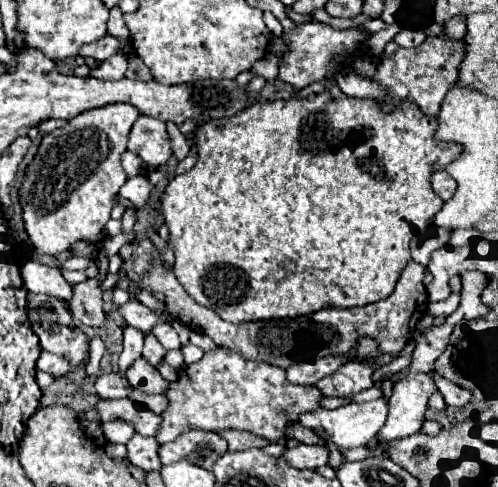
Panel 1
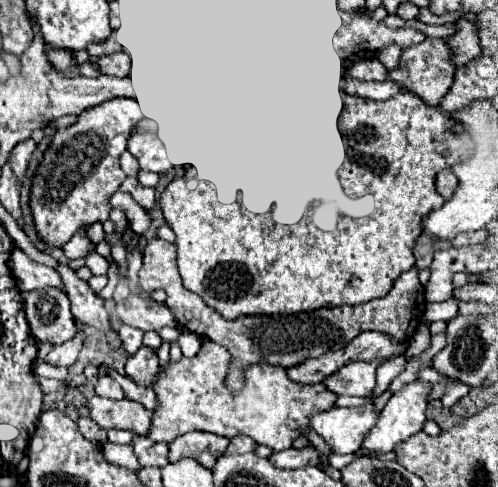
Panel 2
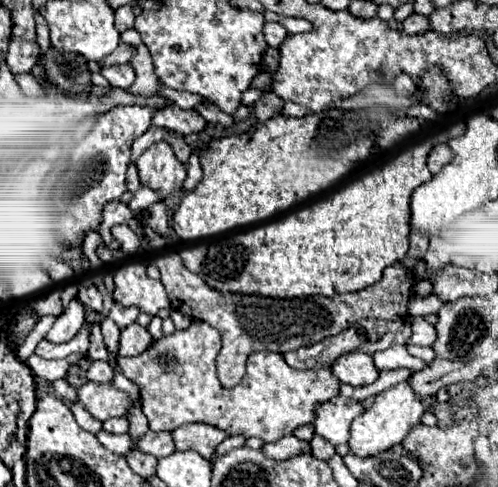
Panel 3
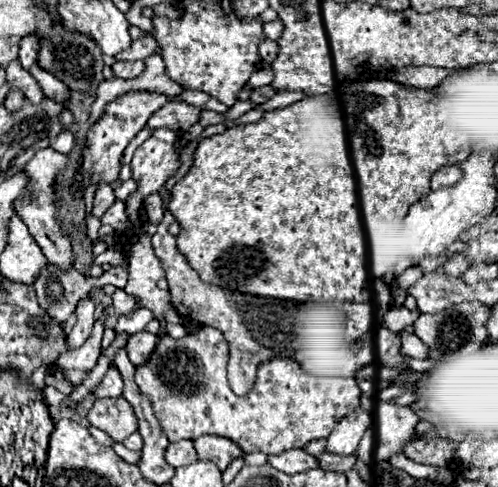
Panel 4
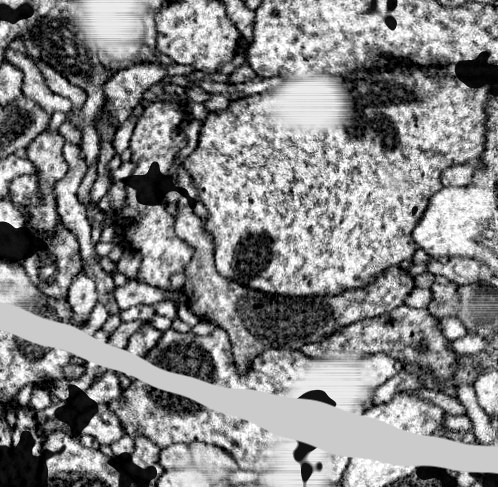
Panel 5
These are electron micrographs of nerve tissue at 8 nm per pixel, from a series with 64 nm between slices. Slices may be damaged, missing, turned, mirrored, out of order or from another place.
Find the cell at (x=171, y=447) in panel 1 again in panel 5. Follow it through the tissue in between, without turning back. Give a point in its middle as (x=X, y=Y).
(x=211, y=459)

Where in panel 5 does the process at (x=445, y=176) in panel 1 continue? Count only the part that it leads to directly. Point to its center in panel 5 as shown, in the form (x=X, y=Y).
(x=461, y=176)

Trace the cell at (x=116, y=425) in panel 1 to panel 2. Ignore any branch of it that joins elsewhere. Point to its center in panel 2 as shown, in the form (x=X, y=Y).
(x=116, y=436)

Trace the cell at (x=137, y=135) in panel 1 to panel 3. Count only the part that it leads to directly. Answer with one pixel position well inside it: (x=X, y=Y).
(x=158, y=167)

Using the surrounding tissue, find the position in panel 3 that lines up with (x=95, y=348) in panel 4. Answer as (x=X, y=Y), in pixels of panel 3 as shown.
(x=84, y=334)

